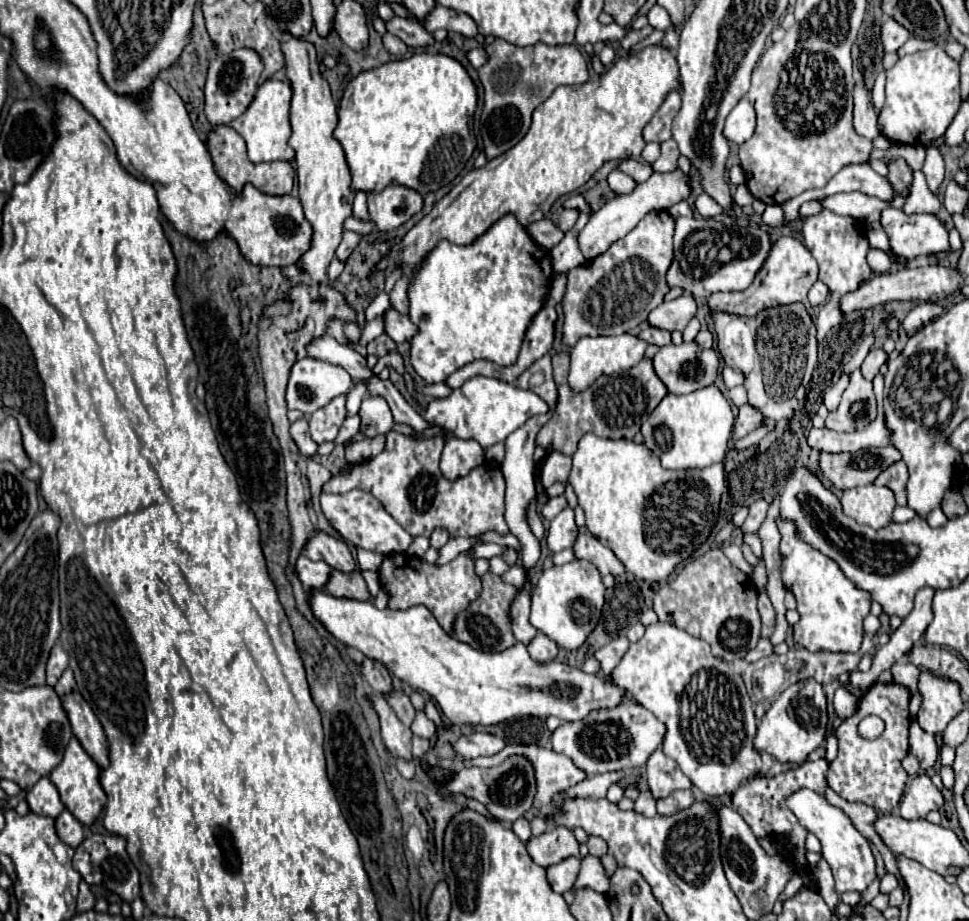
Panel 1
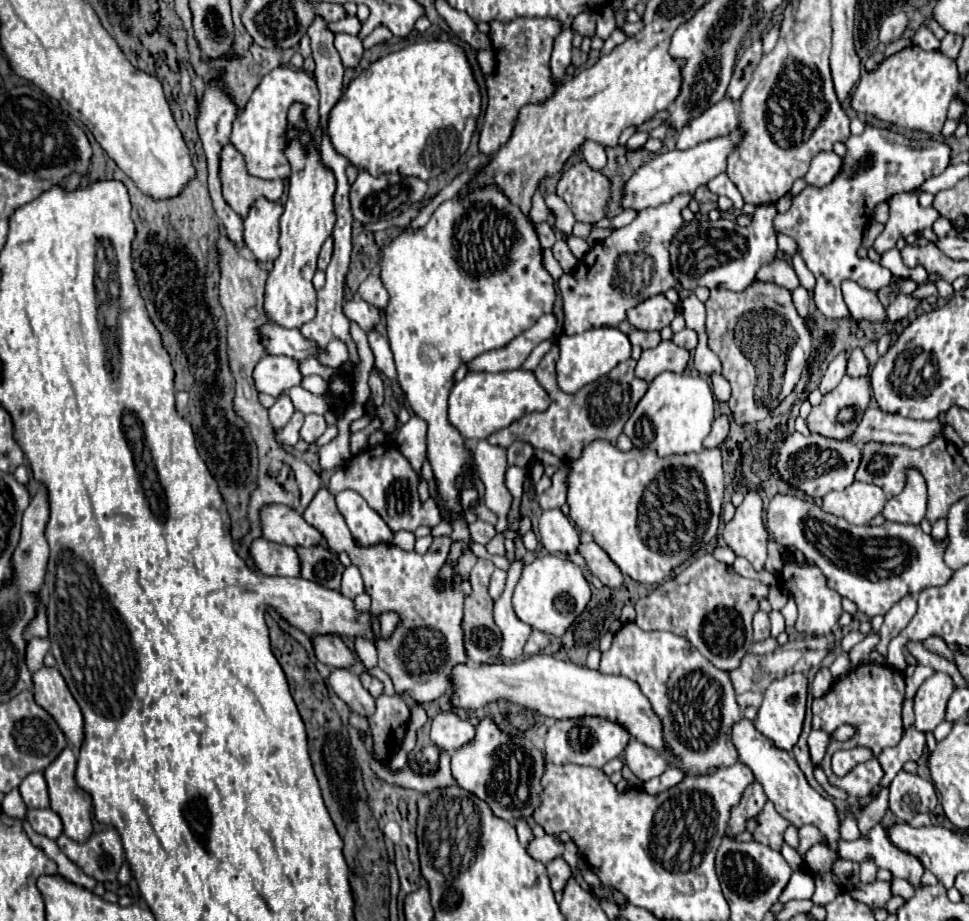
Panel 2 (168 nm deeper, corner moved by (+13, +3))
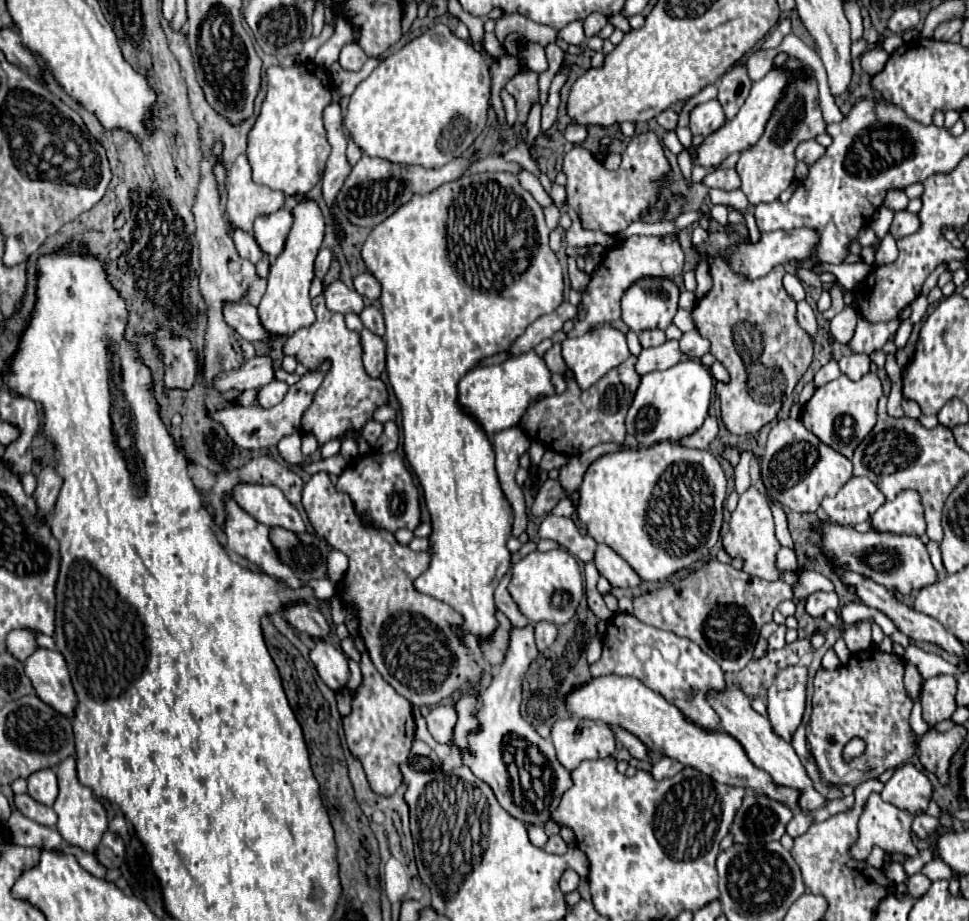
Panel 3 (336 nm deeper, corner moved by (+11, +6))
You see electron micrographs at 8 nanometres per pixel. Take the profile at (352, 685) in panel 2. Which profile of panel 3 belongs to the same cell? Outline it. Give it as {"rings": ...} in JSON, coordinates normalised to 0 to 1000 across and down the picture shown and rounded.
{"rings":[[[324,696],[320,716],[326,722],[332,739],[343,750],[351,750],[353,746],[359,744],[359,737],[361,737],[359,716],[351,705],[343,702],[338,696]]]}

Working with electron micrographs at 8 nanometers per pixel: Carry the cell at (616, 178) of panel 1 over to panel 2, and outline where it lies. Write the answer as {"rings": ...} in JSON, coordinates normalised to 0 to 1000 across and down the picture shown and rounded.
{"rings":[[[607,152],[607,154],[603,154],[599,159],[599,165],[601,165],[603,174],[609,178],[609,182],[621,185],[625,180],[625,165],[623,165],[623,161],[619,156]]]}

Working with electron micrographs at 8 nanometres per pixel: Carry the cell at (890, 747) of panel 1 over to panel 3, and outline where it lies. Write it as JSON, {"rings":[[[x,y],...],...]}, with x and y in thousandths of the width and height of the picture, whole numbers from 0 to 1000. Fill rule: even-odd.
{"rings":[[[896,705],[881,709],[873,722],[867,722],[863,729],[846,726],[840,735],[840,755],[838,755],[838,779],[836,779],[836,815],[846,833],[846,839],[852,848],[861,852],[888,852],[894,846],[908,844],[914,835],[935,828],[945,820],[943,798],[939,796],[937,779],[941,770],[941,759],[933,750],[933,716],[923,709],[910,709],[906,705]],[[890,800],[894,805],[894,818],[877,828],[869,824],[869,811],[879,802]]]}

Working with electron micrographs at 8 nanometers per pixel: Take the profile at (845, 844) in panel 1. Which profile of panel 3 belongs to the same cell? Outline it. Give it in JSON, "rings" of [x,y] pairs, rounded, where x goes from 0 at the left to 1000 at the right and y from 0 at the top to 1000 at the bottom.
{"rings":[[[751,744],[751,748],[747,752],[733,752],[731,761],[737,765],[739,774],[743,776],[745,794],[755,798],[768,811],[772,824],[780,833],[788,835],[797,844],[801,855],[817,855],[817,857],[826,859],[824,876],[828,881],[838,881],[838,878],[846,878],[852,874],[852,868],[840,857],[840,850],[834,844],[834,839],[832,839],[828,826],[824,824],[821,815],[817,813],[817,809],[799,798],[799,794],[795,792],[795,783],[774,768],[774,759],[760,744]]]}

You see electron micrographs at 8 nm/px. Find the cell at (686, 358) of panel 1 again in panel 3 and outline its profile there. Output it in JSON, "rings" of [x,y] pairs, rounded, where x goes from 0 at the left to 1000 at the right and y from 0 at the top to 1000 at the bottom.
{"rings":[[[687,370],[685,375],[663,379],[663,383],[658,385],[656,403],[658,407],[667,407],[677,401],[689,401],[696,398],[702,390],[704,390],[704,381],[700,377],[700,370]]]}

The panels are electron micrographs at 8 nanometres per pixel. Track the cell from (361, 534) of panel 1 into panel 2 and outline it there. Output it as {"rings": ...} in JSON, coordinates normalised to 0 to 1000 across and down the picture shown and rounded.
{"rings":[[[355,532],[347,536],[347,547],[349,554],[353,556],[365,586],[372,593],[386,593],[394,588],[405,588],[405,575],[400,569],[390,560],[388,554],[384,554],[378,543],[365,534],[365,532]]]}

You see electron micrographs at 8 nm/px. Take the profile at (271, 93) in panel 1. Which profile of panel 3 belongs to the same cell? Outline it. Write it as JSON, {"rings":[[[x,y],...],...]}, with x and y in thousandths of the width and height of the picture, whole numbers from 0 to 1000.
{"rings":[[[324,68],[275,75],[275,107],[256,144],[254,170],[266,201],[289,205],[295,212],[316,212],[332,192],[341,157],[332,136],[332,121],[343,110],[341,79]]]}

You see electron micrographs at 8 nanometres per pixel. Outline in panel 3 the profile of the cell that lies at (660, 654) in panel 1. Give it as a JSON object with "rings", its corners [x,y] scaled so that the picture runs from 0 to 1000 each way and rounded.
{"rings":[[[636,666],[627,674],[627,687],[623,692],[621,716],[609,722],[611,735],[630,733],[632,729],[640,733],[654,733],[673,750],[679,750],[689,763],[698,765],[704,776],[727,794],[741,794],[743,779],[731,763],[729,755],[733,750],[749,750],[749,737],[743,722],[731,713],[716,696],[700,692],[691,685],[683,685],[671,679],[665,679],[654,668]]]}

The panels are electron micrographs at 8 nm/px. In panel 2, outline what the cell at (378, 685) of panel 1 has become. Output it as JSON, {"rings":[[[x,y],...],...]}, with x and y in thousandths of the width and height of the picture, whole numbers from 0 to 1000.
{"rings":[[[328,688],[322,699],[326,714],[343,725],[361,725],[365,721],[365,708],[347,688]]]}

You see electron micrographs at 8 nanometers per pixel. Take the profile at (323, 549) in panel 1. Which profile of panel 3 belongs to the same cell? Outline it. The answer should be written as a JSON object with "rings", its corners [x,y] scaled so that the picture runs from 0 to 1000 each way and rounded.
{"rings":[[[246,527],[241,544],[264,566],[277,572],[293,572],[303,579],[314,579],[316,570],[308,553],[293,540],[287,529],[272,527]]]}

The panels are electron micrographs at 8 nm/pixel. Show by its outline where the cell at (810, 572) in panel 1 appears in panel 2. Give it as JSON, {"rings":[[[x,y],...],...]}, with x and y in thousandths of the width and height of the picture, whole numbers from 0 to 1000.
{"rings":[[[815,608],[811,610],[809,619],[805,621],[807,634],[809,638],[817,645],[817,649],[824,656],[824,673],[821,673],[821,684],[824,686],[832,686],[838,691],[848,691],[861,684],[861,680],[865,678],[865,671],[869,667],[869,658],[867,658],[867,645],[857,641],[852,636],[852,625],[846,621],[844,615],[834,615],[830,610],[821,610]]]}

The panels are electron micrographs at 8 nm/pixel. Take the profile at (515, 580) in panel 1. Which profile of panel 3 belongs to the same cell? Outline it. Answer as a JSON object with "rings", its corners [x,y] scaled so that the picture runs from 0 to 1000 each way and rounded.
{"rings":[[[522,622],[522,624],[518,626],[518,631],[516,631],[516,635],[512,637],[510,655],[512,655],[512,659],[528,674],[530,681],[539,681],[539,679],[545,676],[545,672],[535,663],[530,650],[526,648],[526,644],[524,644],[524,633],[526,633],[526,622]]]}

